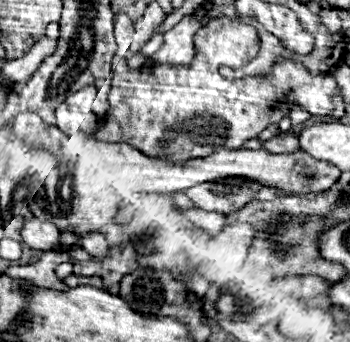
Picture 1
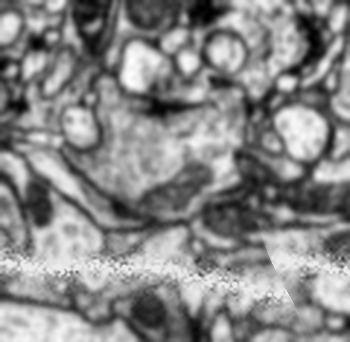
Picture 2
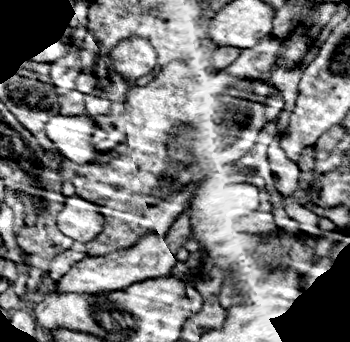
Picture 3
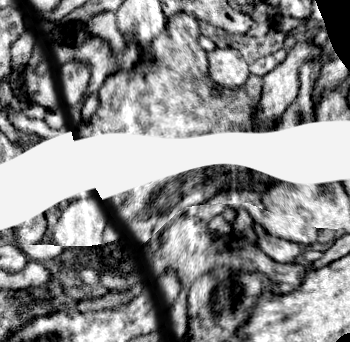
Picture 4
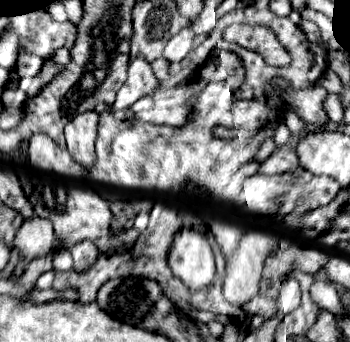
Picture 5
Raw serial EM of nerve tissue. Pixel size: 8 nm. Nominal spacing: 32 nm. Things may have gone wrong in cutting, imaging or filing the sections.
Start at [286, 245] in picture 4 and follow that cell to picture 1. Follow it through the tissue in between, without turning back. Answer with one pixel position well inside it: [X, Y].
[94, 244]

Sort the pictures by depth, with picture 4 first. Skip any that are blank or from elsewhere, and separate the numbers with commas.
4, 2, 3, 5, 1

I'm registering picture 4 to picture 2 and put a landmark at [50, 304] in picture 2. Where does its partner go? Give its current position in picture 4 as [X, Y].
[331, 264]

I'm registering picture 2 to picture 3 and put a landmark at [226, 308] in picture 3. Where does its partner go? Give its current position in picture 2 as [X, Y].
[112, 311]

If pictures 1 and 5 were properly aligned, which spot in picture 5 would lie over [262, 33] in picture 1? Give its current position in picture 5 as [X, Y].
[246, 55]

